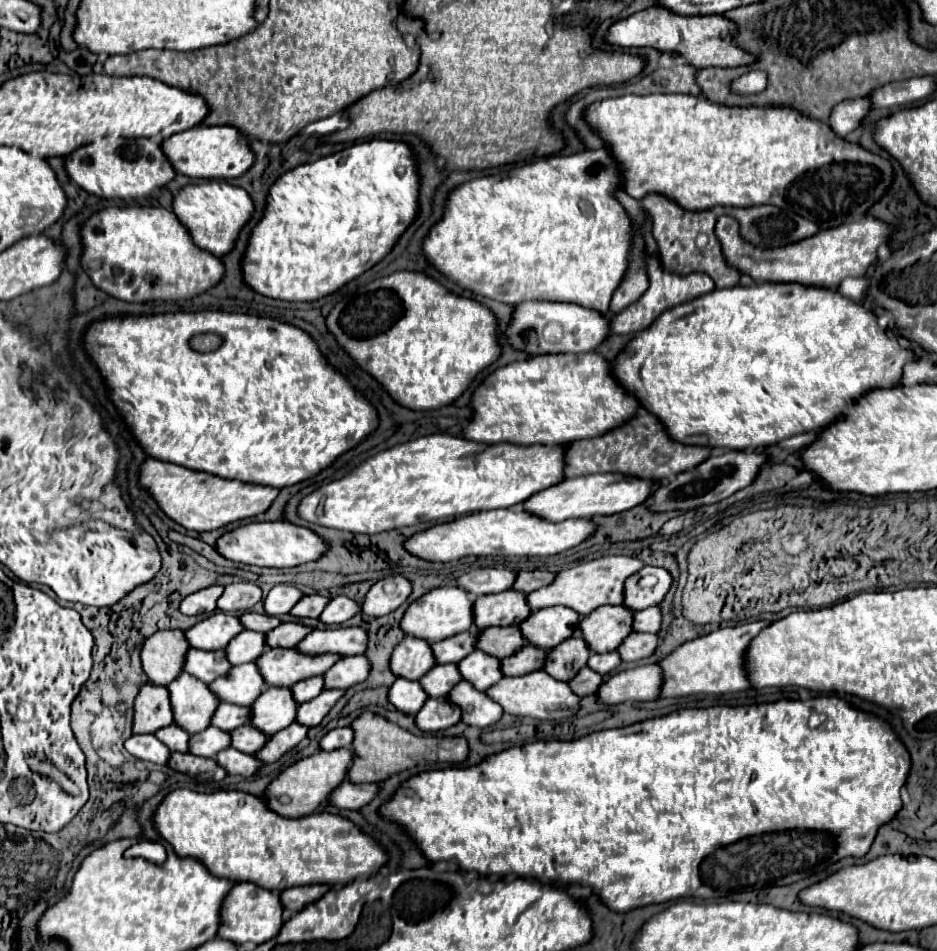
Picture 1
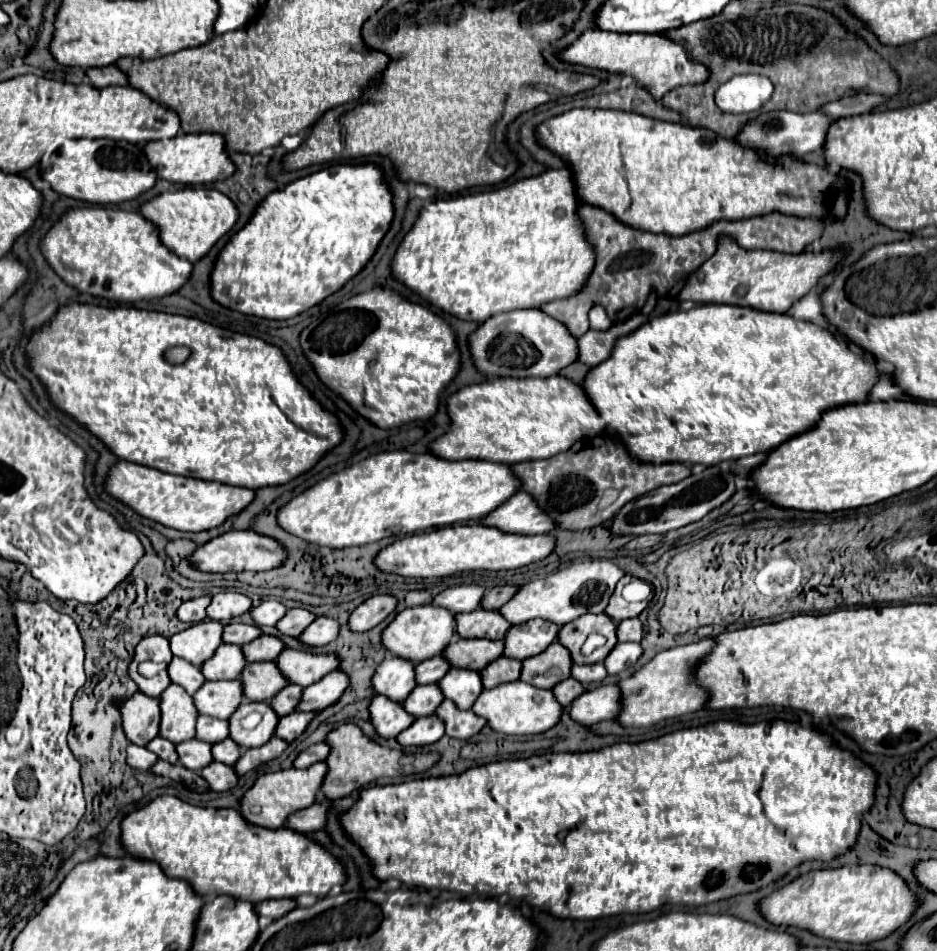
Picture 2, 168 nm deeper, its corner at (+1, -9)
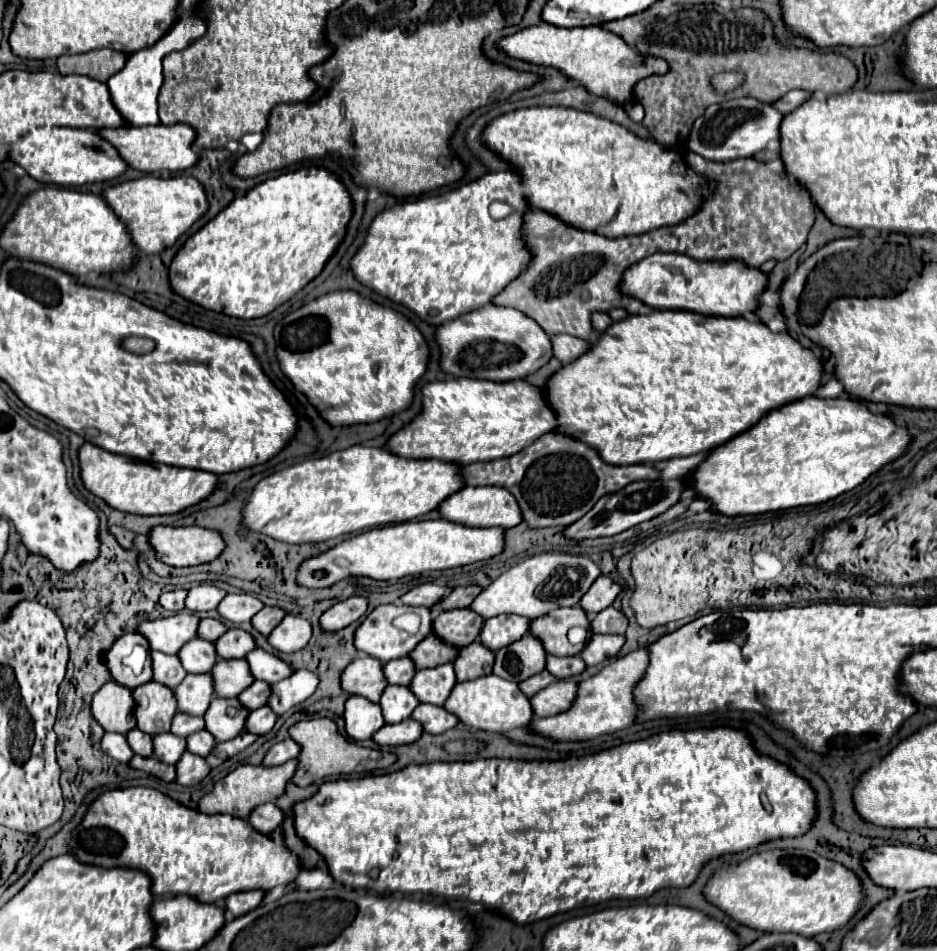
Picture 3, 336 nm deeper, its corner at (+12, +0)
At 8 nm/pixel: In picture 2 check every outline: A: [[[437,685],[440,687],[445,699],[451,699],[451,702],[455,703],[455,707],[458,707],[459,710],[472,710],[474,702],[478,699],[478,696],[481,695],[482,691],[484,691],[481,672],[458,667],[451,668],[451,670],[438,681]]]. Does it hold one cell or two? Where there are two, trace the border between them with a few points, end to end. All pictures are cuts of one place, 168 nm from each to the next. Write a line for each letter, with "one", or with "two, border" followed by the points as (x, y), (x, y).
A: one

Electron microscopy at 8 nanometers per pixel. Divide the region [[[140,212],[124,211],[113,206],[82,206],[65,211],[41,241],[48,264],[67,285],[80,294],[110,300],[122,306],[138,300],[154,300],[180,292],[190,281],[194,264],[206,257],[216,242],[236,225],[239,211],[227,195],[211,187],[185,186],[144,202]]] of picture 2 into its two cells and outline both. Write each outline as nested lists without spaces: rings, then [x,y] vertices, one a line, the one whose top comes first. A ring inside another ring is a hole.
[[[185,186],[177,191],[168,191],[144,202],[141,214],[156,225],[162,243],[192,264],[206,257],[216,242],[236,225],[239,211],[227,195],[211,187]]]
[[[82,206],[65,211],[41,241],[41,250],[48,264],[67,285],[80,294],[110,300],[122,306],[138,300],[154,300],[180,292],[190,281],[194,264],[178,257],[160,239],[159,230],[141,212],[124,211],[113,206]]]

